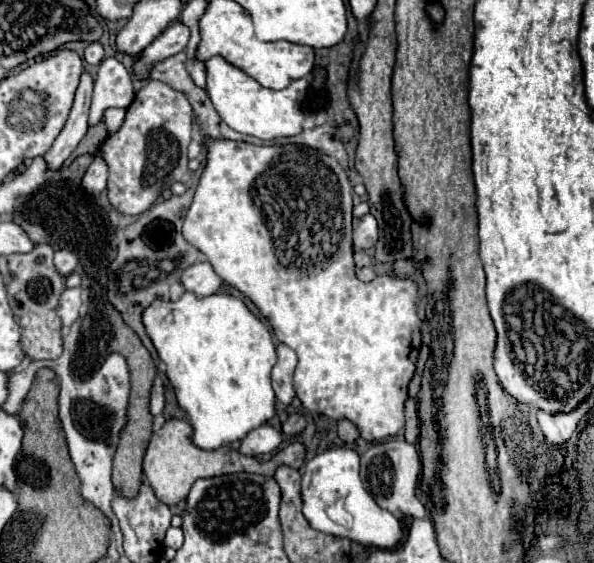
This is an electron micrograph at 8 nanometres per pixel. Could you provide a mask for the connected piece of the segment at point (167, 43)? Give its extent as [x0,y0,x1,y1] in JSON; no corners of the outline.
[133,21,189,81]

